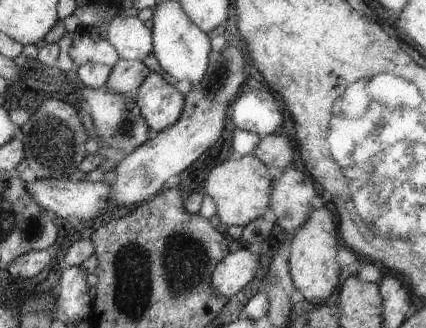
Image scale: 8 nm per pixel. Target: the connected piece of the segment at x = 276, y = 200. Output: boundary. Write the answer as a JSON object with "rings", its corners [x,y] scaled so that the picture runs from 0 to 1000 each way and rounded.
{"rings":[[[669,515],[655,540],[646,540],[636,576],[636,649],[646,655],[646,680],[674,704],[702,704],[721,668],[730,662],[735,631],[725,625],[739,576],[730,546],[692,515]]]}

